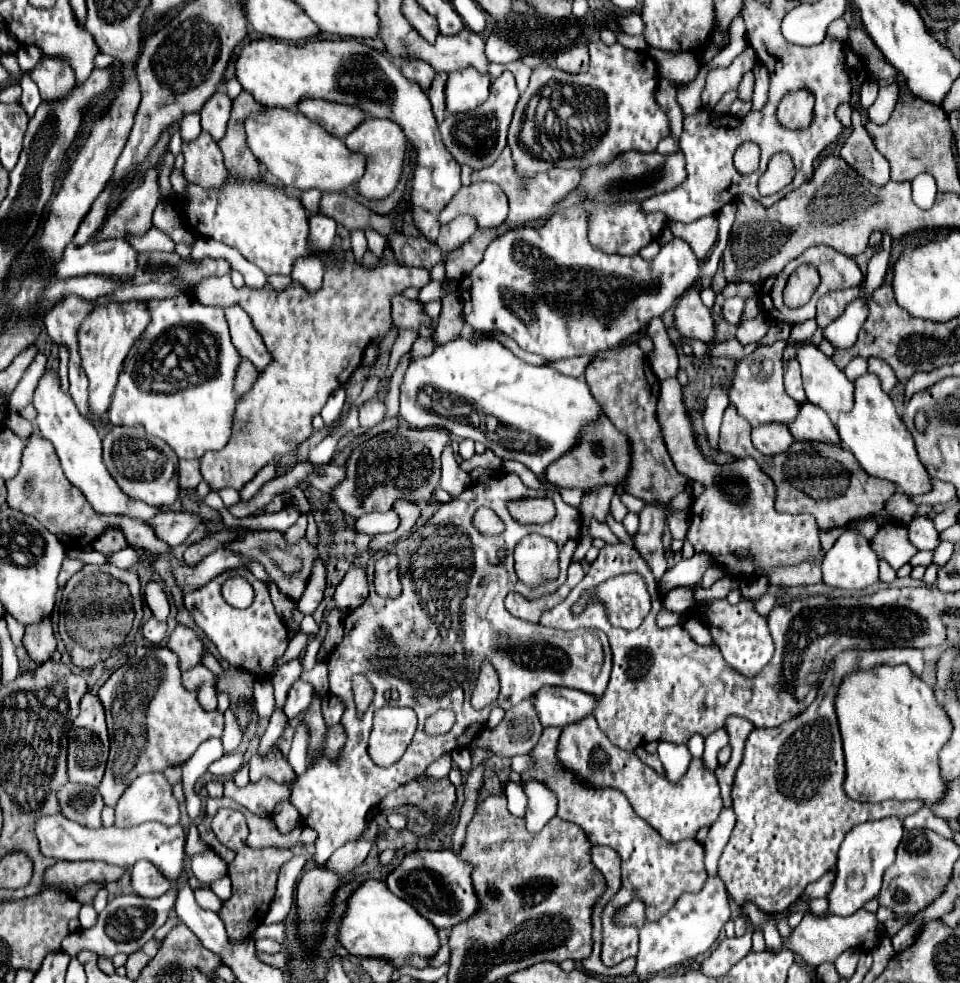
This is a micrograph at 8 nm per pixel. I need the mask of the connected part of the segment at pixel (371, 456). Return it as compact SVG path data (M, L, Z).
M399 426L385 434L379 434L359 448L355 448L347 460L347 478L333 490L333 498L339 508L359 518L367 512L387 512L397 500L427 502L441 478L441 452L451 442L445 430L413 430Z

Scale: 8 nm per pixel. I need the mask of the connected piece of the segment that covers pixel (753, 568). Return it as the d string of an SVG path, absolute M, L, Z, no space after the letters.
M667 378L661 382L661 392L659 392L659 402L657 402L657 416L661 424L661 434L665 438L665 446L675 462L675 468L685 474L689 480L697 480L705 486L705 492L693 502L691 506L691 524L687 532L687 540L693 544L695 552L705 552L709 554L719 566L727 568L729 576L733 578L749 578L749 576L769 576L775 566L795 566L801 562L815 562L821 564L825 552L819 544L819 528L817 522L811 514L779 514L773 504L775 504L775 484L773 480L761 470L761 466L753 458L741 458L733 460L727 466L719 466L715 462L705 460L701 450L695 444L693 436L693 426L685 414L683 406L683 388L677 382L677 378Z

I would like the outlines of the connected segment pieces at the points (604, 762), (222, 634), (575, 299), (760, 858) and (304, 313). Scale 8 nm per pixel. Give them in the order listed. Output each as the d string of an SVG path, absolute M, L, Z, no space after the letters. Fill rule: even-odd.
M587 716L581 722L563 728L557 746L557 760L565 770L571 770L577 780L599 788L613 788L625 794L635 814L649 822L649 826L655 828L667 842L695 838L697 830L701 826L713 824L723 808L715 772L705 770L701 758L693 758L689 772L685 772L681 782L673 784L661 778L653 768L647 768L635 752L613 746L609 738L599 730L595 716Z
M239 568L237 572L225 572L217 578L213 578L207 586L185 594L185 606L191 610L197 626L215 644L221 660L225 660L225 664L229 664L229 666L243 668L247 672L253 672L255 676L269 676L269 672L275 666L275 660L281 658L287 650L287 644L289 644L287 628L283 622L279 622L279 618L275 614L275 608L273 608L269 594L269 586L265 582L257 580L247 568ZM233 574L245 576L255 590L255 602L245 610L229 606L221 596L223 582ZM197 610L205 618L197 618Z
M572 206L566 213L553 215L547 226L537 230L513 230L509 236L497 236L497 240L489 244L483 262L471 270L471 308L465 308L465 320L475 330L499 330L513 338L523 350L555 362L615 348L639 332L651 318L663 316L697 278L699 262L685 240L673 238L649 262L641 256L605 254L595 250L587 240L587 216L583 206Z
M887 648L887 650L871 650L871 652L841 652L815 702L799 716L791 718L789 722L777 726L777 728L755 728L749 738L745 740L745 752L743 762L737 768L731 798L733 798L733 810L737 814L737 824L733 828L731 840L725 846L723 858L719 862L719 876L725 882L729 894L735 898L735 902L741 906L743 902L751 900L757 904L763 912L783 912L801 892L807 884L815 882L819 876L835 868L839 846L845 838L845 834L861 824L871 820L881 820L887 816L905 818L913 812L917 812L923 802L921 800L909 800L909 802L895 802L885 800L877 804L869 802L855 802L843 792L843 780L845 780L845 760L843 760L843 746L841 746L841 734L835 714L835 696L839 684L855 670L869 670L875 666L897 666L897 664L909 664L911 672L915 676L921 676L923 672L923 652L917 648Z
M337 252L339 268L327 268L323 278L323 288L317 292L307 292L301 284L293 282L285 292L275 292L269 284L261 290L243 286L233 288L231 276L213 276L203 278L195 286L195 296L201 304L221 306L227 308L229 304L239 304L253 320L253 326L261 334L267 350L273 356L273 362L259 374L253 390L237 402L237 412L233 420L233 434L231 440L223 450L207 452L201 458L201 474L203 480L209 484L211 492L219 492L223 488L235 488L241 490L267 462L273 460L275 454L287 456L295 450L295 446L309 438L309 432L313 432L311 420L321 412L331 392L345 386L351 374L357 370L357 366L363 360L363 352L367 344L371 344L373 338L383 336L389 330L391 324L391 298L395 294L401 294L405 288L423 288L429 284L429 270L423 268L407 268L399 266L395 262L391 264L379 264L375 270L365 268L349 256L345 258L343 252Z

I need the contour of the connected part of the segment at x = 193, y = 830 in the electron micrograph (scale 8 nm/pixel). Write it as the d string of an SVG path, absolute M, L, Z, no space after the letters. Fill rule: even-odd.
M191 824L189 834L187 834L187 844L185 844L185 858L187 858L187 860L191 860L195 854L201 854L201 852L205 852L205 850L209 850L209 848L199 840L197 826L195 826L195 824Z

